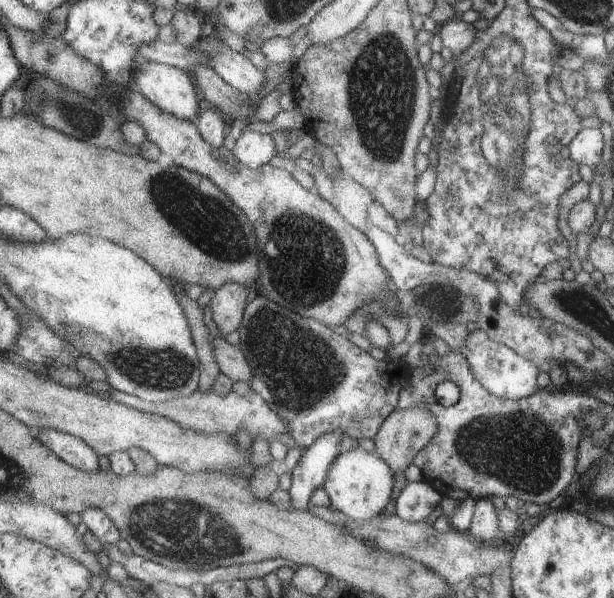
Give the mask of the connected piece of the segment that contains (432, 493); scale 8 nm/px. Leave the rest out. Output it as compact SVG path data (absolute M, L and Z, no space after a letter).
M426 479L408 482L396 499L395 513L409 522L424 522L442 499L443 495Z

